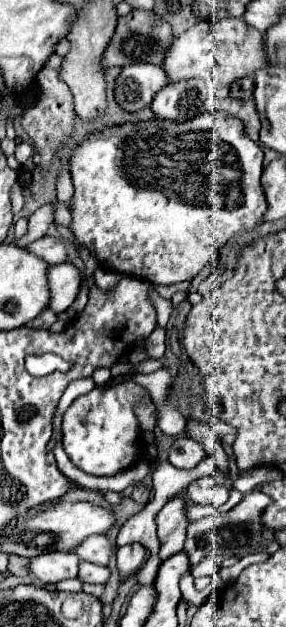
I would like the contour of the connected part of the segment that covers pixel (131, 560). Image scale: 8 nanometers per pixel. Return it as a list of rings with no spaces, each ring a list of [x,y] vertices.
[[[126,545],[116,551],[116,567],[122,579],[136,575],[146,561],[146,549],[142,545]]]

